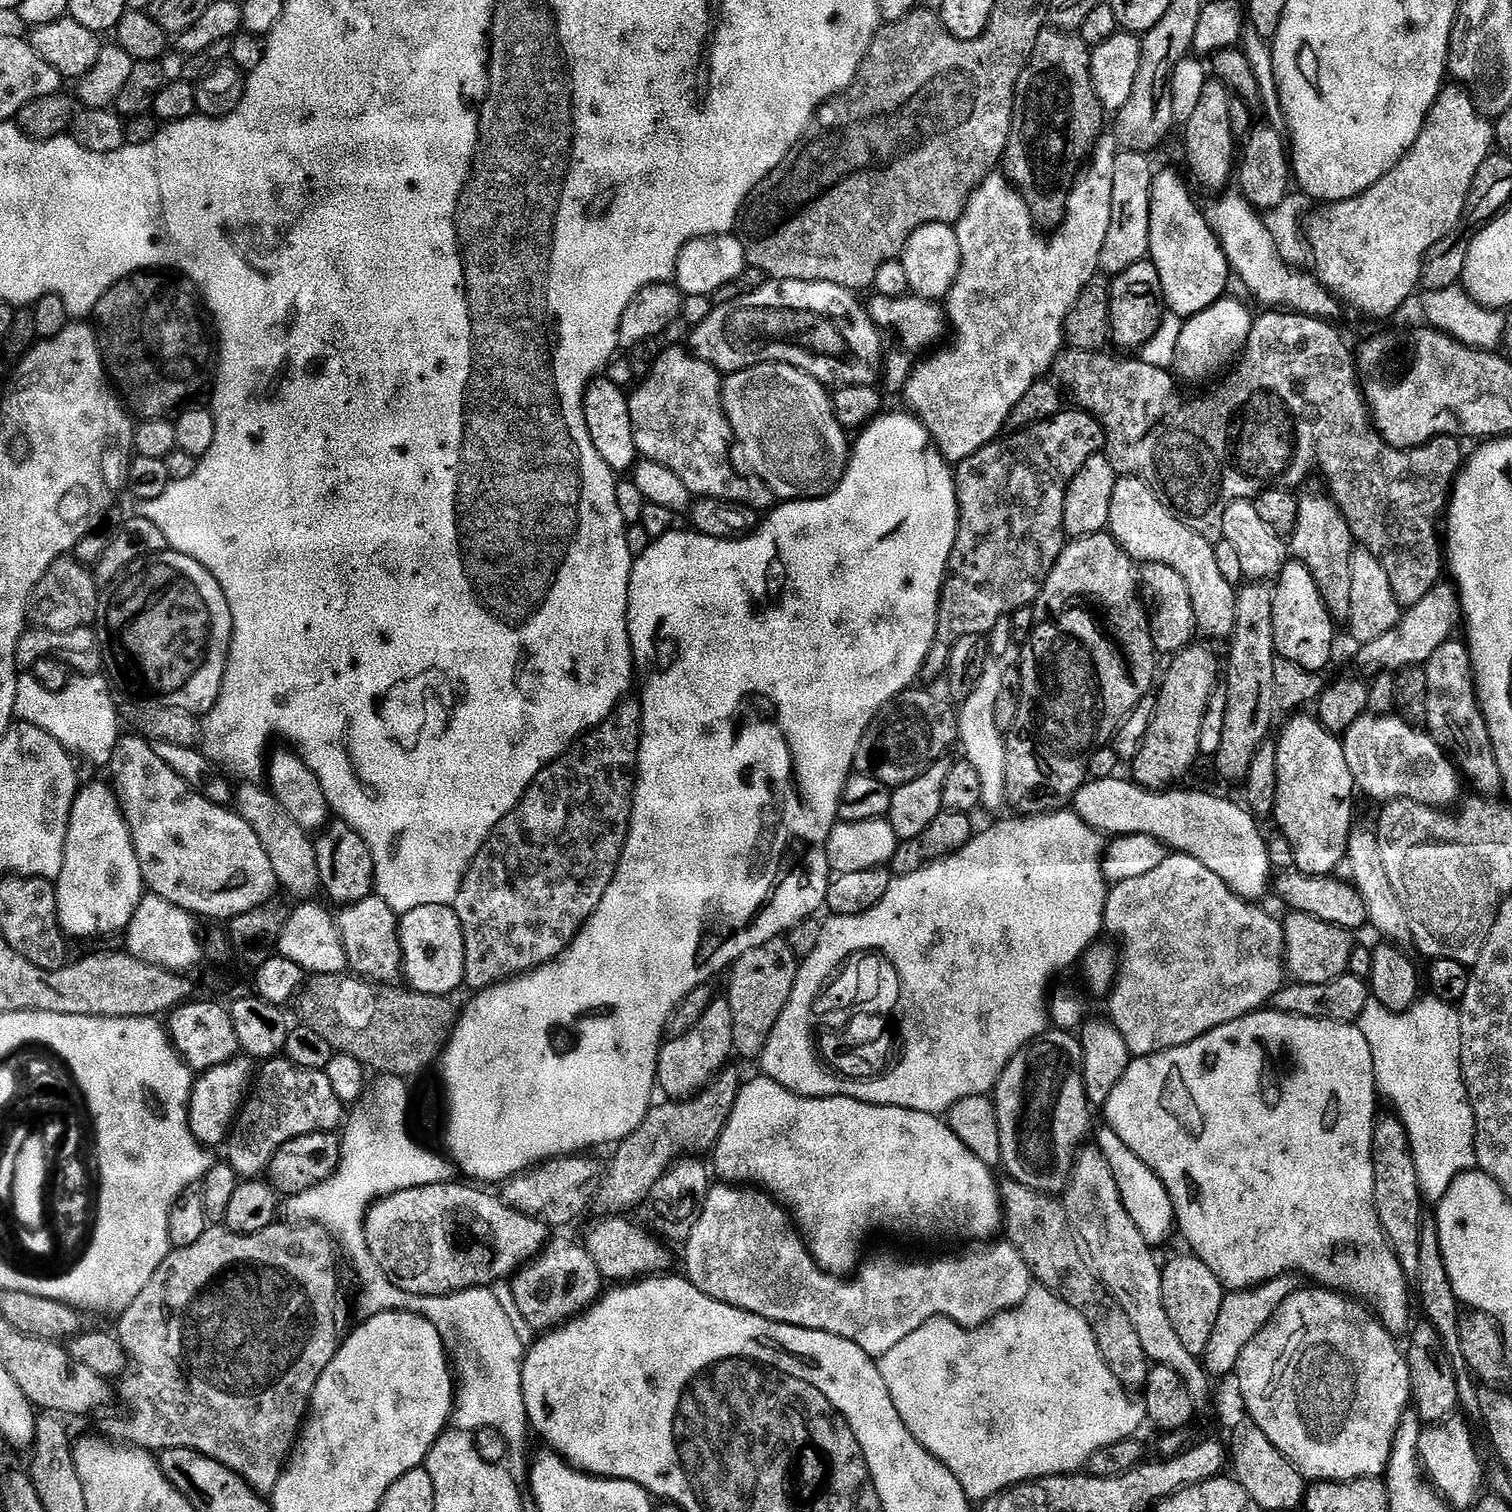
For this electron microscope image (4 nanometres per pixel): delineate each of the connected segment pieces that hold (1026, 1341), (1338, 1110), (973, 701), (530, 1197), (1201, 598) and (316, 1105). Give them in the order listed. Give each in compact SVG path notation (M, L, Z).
M1034 1286L1026 1294L1026 1298L1018 1308L1009 1312L1001 1312L994 1319L979 1328L982 1332L988 1332L988 1352L984 1348L964 1348L964 1340L960 1340L960 1326L949 1320L946 1316L936 1316L928 1320L914 1334L906 1334L894 1350L890 1350L884 1356L879 1357L878 1367L882 1374L882 1382L886 1382L886 1390L890 1390L890 1398L894 1398L894 1406L906 1422L910 1434L914 1434L916 1441L925 1448L934 1459L944 1464L954 1474L967 1494L969 1501L991 1501L1005 1490L1013 1486L1023 1485L1025 1482L1036 1482L1041 1477L1072 1474L1081 1469L1094 1454L1094 1450L1102 1450L1102 1446L1116 1444L1120 1440L1135 1437L1135 1432L1140 1427L1145 1427L1146 1413L1143 1403L1134 1401L1128 1397L1129 1390L1126 1384L1110 1370L1110 1366L1102 1358L1098 1350L1098 1342L1082 1314L1074 1310L1065 1300L1060 1299L1055 1292L1043 1286Z
M1261 1010L1218 1026L1183 1048L1171 1048L1152 1056L1133 1059L1104 1104L1102 1115L1108 1119L1105 1120L1107 1127L1113 1128L1118 1138L1162 1181L1173 1202L1178 1232L1188 1239L1192 1247L1189 1249L1202 1263L1210 1266L1225 1289L1252 1288L1287 1270L1305 1272L1312 1279L1309 1281L1317 1285L1333 1290L1347 1290L1353 1297L1372 1300L1371 1307L1380 1323L1389 1332L1401 1334L1408 1328L1404 1306L1405 1277L1384 1236L1375 1210L1372 1131L1378 1120L1376 1100L1378 1089L1370 1042L1364 1040L1355 1023L1317 1022L1314 1018L1293 1016L1289 1012Z
M981 682L966 697L958 708L958 719L960 721L960 734L958 737L959 747L964 747L963 755L978 770L978 779L982 782L981 805L990 811L996 812L1000 807L1005 807L1008 799L1006 790L1006 743L1005 733L995 720L994 704L997 691L995 683Z
M561 1154L508 1177L502 1184L504 1203L527 1216L543 1218L549 1225L570 1223L587 1206L588 1184L596 1180L596 1168L586 1157L584 1154Z
M1121 475L1117 479L1114 486L1114 498L1110 502L1108 528L1110 534L1120 543L1120 547L1132 557L1133 561L1144 560L1143 562L1165 564L1178 570L1178 574L1182 574L1182 578L1190 590L1197 629L1224 628L1224 630L1228 630L1235 624L1237 589L1230 582L1226 582L1226 578L1222 578L1222 574L1218 571L1218 558L1214 558L1214 546L1175 515L1172 509L1166 506L1165 501L1157 496L1143 480L1139 480L1136 476L1126 475Z
M273 1058L261 1068L226 1141L226 1163L240 1178L267 1173L274 1154L286 1142L315 1132L336 1132L346 1120L346 1105L334 1094L327 1071L299 1068L287 1058Z

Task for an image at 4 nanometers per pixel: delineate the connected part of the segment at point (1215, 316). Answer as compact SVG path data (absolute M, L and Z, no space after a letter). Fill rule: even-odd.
M1220 297L1206 310L1183 323L1172 367L1180 380L1204 380L1218 373L1226 364L1231 365L1248 343L1253 313L1250 314L1240 301L1230 297Z

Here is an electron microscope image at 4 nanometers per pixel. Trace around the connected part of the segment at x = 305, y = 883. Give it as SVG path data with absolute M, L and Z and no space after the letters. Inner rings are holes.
M244 782L234 792L234 811L246 821L258 834L258 842L262 842L262 850L266 850L266 858L270 858L270 866L274 866L274 874L282 888L300 896L296 898L312 898L315 892L321 891L318 874L318 858L313 837L303 828L299 828L286 814L286 810L274 798L274 794L263 783Z

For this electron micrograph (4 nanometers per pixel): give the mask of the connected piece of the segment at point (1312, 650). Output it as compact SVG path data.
M1288 562L1280 569L1276 582L1272 601L1277 653L1290 658L1290 662L1298 662L1298 666L1306 670L1323 673L1324 667L1332 660L1332 639L1336 636L1337 625L1322 602L1322 594L1318 594L1310 570L1302 563Z

